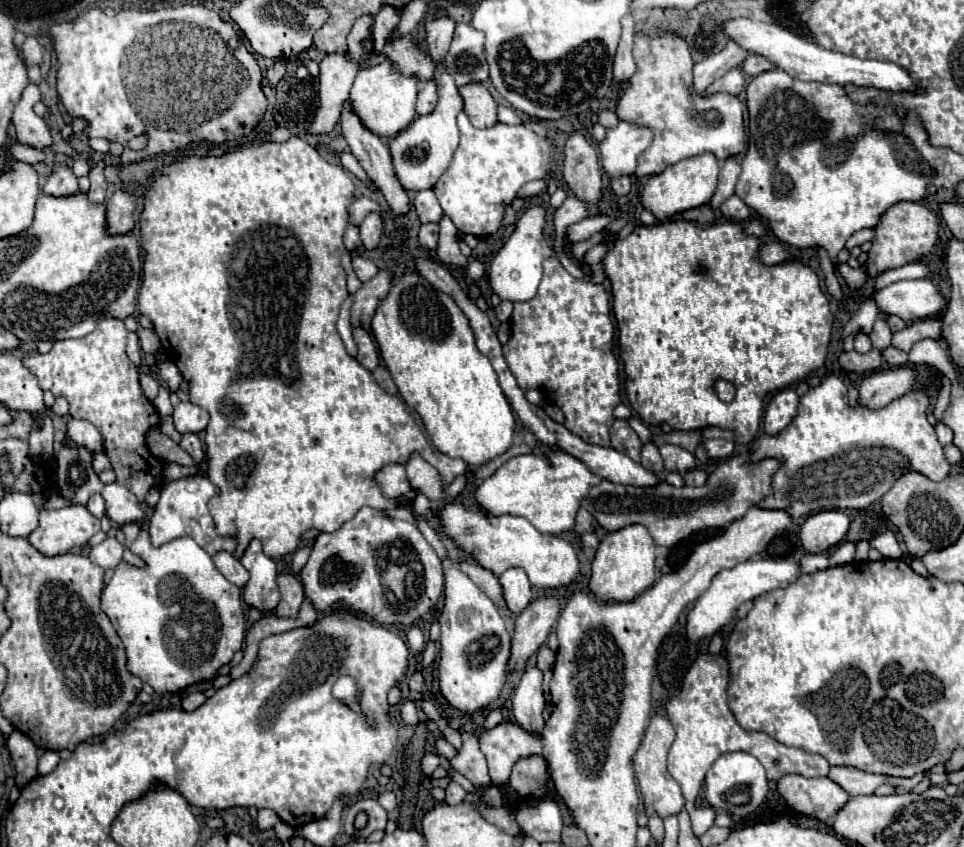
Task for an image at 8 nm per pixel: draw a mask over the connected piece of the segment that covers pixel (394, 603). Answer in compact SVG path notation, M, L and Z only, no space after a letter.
M362 507L338 531L320 533L314 541L314 549L310 553L306 567L300 571L300 577L304 583L306 597L312 599L318 611L326 611L334 603L342 601L358 611L368 613L380 625L386 623L386 625L402 625L402 627L410 627L416 619L428 613L436 605L444 589L442 563L436 551L422 537L422 533L412 523L390 519L382 511L372 507Z

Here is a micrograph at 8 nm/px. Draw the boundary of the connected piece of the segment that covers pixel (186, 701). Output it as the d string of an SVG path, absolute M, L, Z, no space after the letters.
M192 691L182 699L182 709L184 711L194 711L196 707L200 707L206 701L206 697L200 691Z

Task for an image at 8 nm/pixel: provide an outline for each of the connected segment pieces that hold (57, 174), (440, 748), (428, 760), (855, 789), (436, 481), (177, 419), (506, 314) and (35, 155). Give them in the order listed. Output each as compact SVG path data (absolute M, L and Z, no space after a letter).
M60 165L52 171L52 175L48 177L44 189L46 195L52 197L70 197L78 193L78 179L74 177L72 169L68 165Z
M440 737L440 739L436 741L436 751L438 751L438 755L442 755L442 757L446 757L446 759L456 757L456 753L458 753L444 737Z
M436 753L424 755L424 759L422 759L422 771L424 771L424 775L432 775L438 765L440 765L440 757Z
M832 767L828 777L834 779L840 787L846 787L846 791L850 791L852 797L872 795L876 791L876 787L880 787L888 779L888 775L866 773L856 767Z
M412 453L406 461L406 471L410 475L410 483L418 493L424 493L430 499L442 499L446 495L442 475L428 461L424 461L418 453Z
M190 401L180 403L174 409L172 417L174 417L174 425L180 433L200 433L206 429L209 422L208 413Z
M502 301L500 305L493 308L500 322L508 322L513 312L513 303L510 301Z
M14 145L12 147L12 155L18 159L18 161L24 161L24 163L38 163L38 161L44 161L44 153L40 149L32 149L32 147L22 147L22 145Z

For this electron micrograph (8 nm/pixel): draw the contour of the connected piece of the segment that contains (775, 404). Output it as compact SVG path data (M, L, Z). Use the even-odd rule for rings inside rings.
M794 389L778 391L766 409L764 431L768 435L778 435L780 431L784 431L796 417L796 409L798 409L798 393Z

